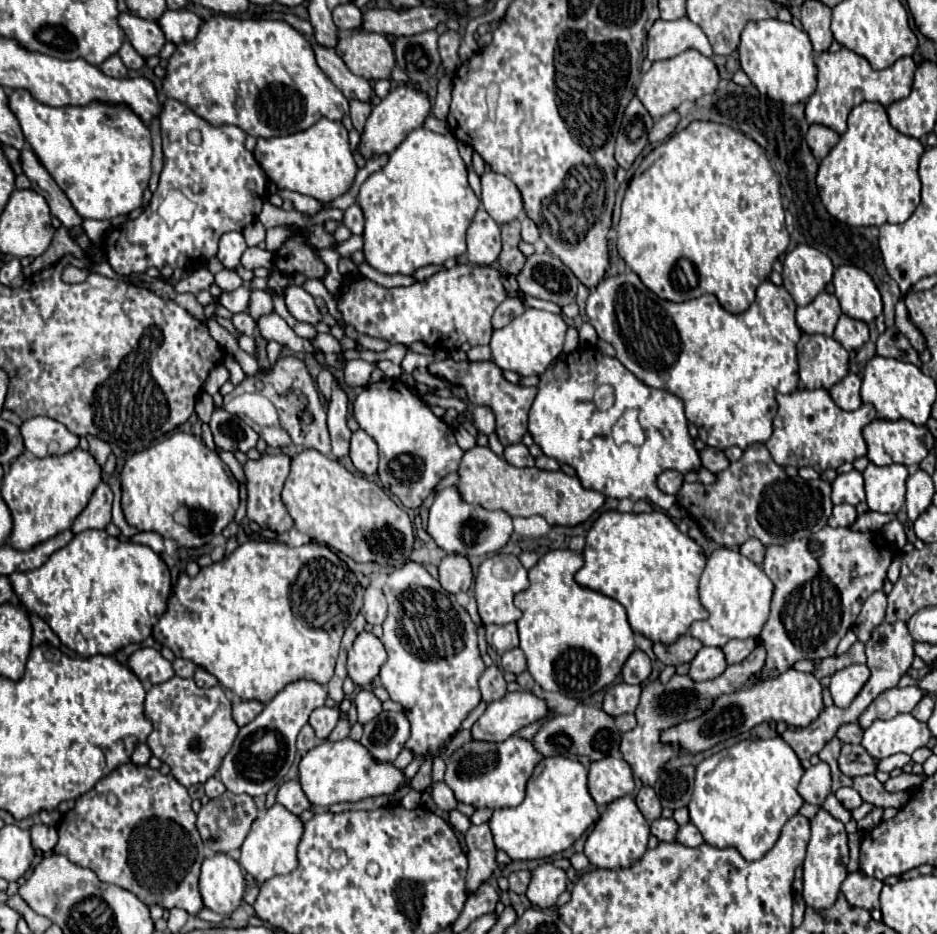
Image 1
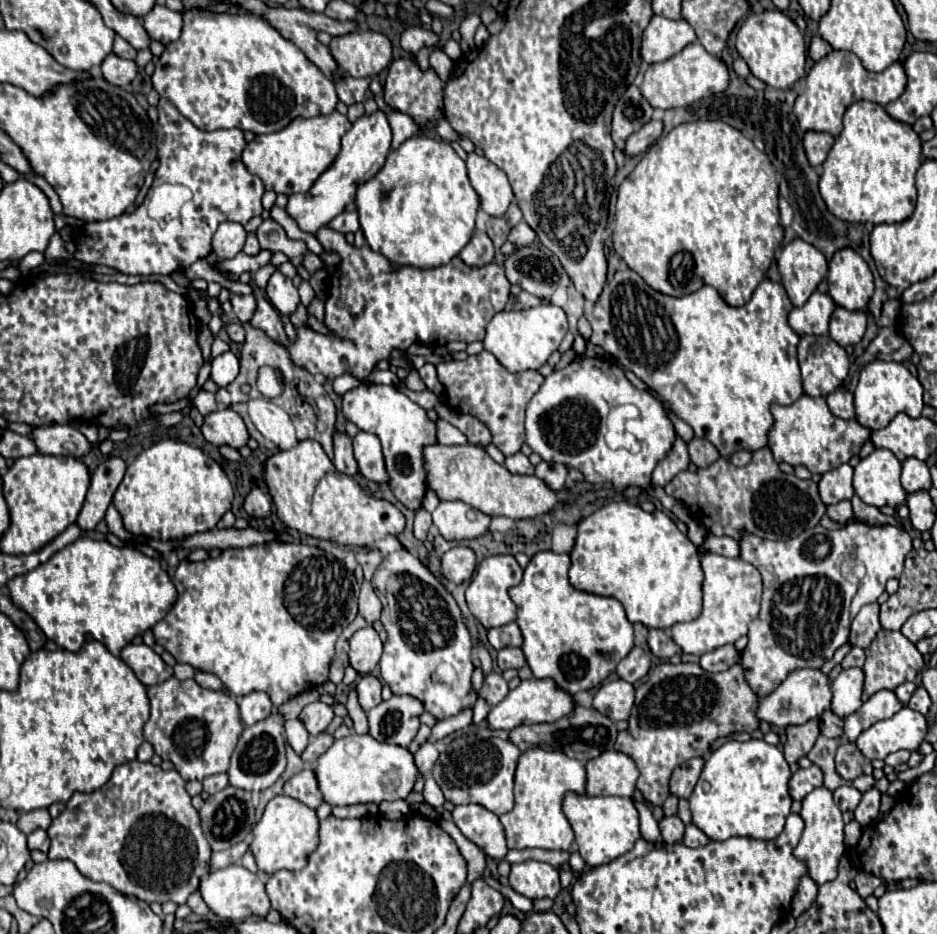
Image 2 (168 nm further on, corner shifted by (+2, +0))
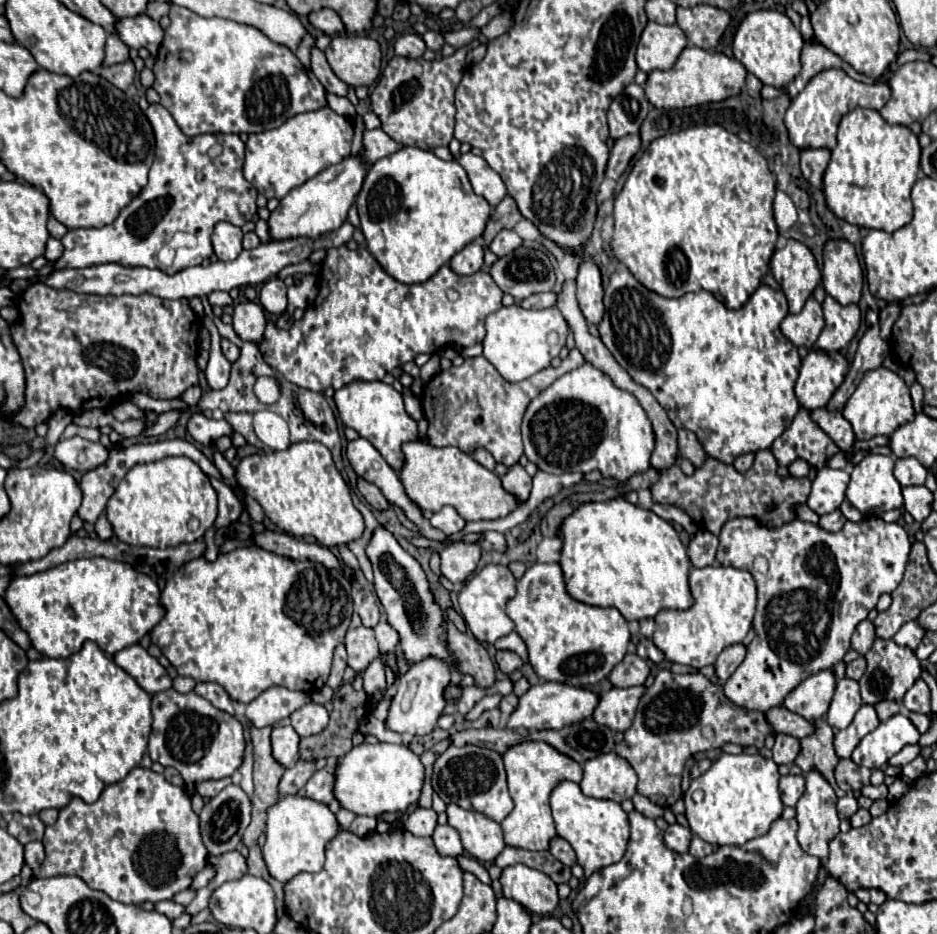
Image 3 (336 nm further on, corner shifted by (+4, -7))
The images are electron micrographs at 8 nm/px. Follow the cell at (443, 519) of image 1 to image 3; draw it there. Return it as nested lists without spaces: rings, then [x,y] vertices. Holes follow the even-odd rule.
[[[443,506],[439,512],[435,512],[431,516],[431,526],[439,528],[441,532],[445,532],[447,536],[451,534],[457,534],[465,528],[465,520],[459,516],[459,512],[453,508],[453,506]]]

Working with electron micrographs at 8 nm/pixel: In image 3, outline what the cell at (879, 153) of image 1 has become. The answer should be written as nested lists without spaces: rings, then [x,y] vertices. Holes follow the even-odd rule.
[[[855,108],[843,116],[837,146],[823,176],[827,208],[841,220],[861,226],[895,232],[911,222],[911,188],[919,172],[921,146],[907,126],[887,124],[877,110]]]

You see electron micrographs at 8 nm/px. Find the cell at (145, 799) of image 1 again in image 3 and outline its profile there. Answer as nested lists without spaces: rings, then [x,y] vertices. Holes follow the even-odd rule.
[[[133,768],[125,780],[107,786],[99,800],[93,804],[73,798],[65,808],[59,810],[61,818],[53,826],[47,826],[43,846],[45,862],[41,866],[41,876],[75,874],[89,888],[101,890],[117,902],[135,904],[141,902],[161,902],[171,900],[175,894],[187,890],[199,870],[207,864],[207,848],[203,846],[199,834],[199,816],[191,810],[191,798],[185,788],[175,786],[147,768]]]

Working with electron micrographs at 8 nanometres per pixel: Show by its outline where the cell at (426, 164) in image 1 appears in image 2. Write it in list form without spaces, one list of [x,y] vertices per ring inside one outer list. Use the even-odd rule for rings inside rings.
[[[411,137],[387,155],[385,165],[373,179],[357,189],[355,203],[361,229],[371,249],[373,245],[379,245],[379,251],[395,265],[433,269],[449,263],[469,243],[481,199],[469,183],[465,161],[449,143],[441,143],[431,137]]]

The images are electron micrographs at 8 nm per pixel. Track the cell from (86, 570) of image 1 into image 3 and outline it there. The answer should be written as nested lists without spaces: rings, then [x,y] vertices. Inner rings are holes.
[[[81,558],[63,562],[45,572],[13,578],[5,592],[5,602],[41,654],[67,658],[77,654],[83,642],[91,640],[113,656],[137,644],[163,620],[165,610],[159,602],[159,594],[161,590],[151,576],[125,562]]]

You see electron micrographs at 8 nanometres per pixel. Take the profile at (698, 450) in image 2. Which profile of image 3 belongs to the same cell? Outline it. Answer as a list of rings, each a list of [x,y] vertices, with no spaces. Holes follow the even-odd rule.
[[[679,430],[679,454],[687,458],[695,468],[703,466],[703,462],[709,458],[703,450],[703,444],[689,430]]]

